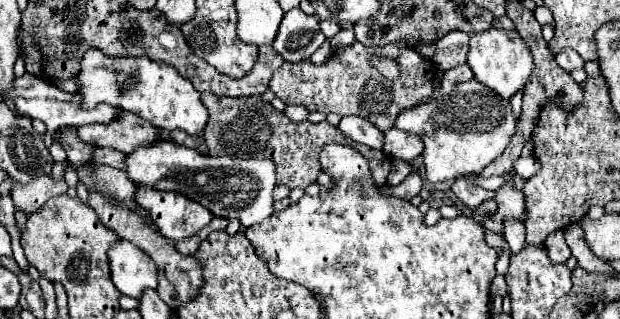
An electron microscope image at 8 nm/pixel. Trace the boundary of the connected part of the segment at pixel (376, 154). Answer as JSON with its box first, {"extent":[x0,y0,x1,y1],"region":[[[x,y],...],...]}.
{"extent":[356,144,392,186],"region":[[[356,144],[356,150],[362,152],[362,154],[370,160],[370,170],[372,170],[374,182],[376,182],[378,186],[384,186],[384,184],[386,184],[386,178],[388,178],[388,174],[390,174],[390,168],[392,168],[390,158],[388,158],[384,152],[372,150],[372,148],[368,148],[366,145]]]}

